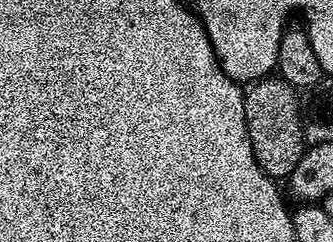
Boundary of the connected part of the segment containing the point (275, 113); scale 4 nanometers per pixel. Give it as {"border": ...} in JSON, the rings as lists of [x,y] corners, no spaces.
{"border":[[[276,74],[265,76],[263,80],[253,80],[244,88],[246,130],[250,134],[254,158],[266,175],[277,182],[292,175],[306,147],[304,123],[300,120],[301,103],[297,89]]]}

